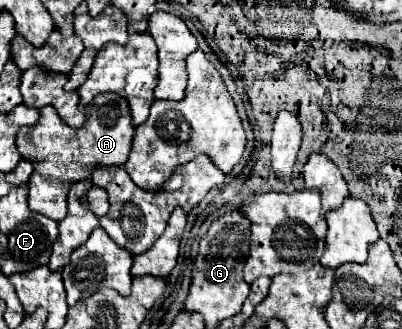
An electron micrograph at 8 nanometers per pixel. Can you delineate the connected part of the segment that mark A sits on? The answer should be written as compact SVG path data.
M101 93L85 107L85 123L79 129L69 127L53 107L43 107L37 125L21 127L17 147L23 159L31 159L35 169L29 179L29 209L49 219L61 221L67 215L67 193L71 183L89 179L95 167L125 165L133 147L133 117L129 103L115 93Z

